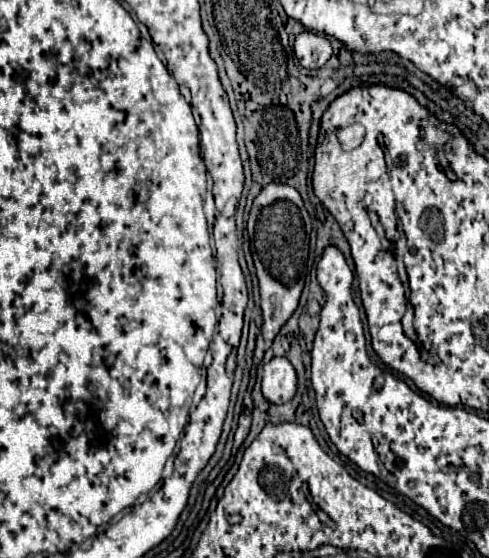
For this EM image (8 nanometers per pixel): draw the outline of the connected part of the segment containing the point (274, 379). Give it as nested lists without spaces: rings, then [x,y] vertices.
[[[273,357],[263,365],[263,395],[269,403],[287,403],[293,399],[295,391],[297,373],[287,357]]]

